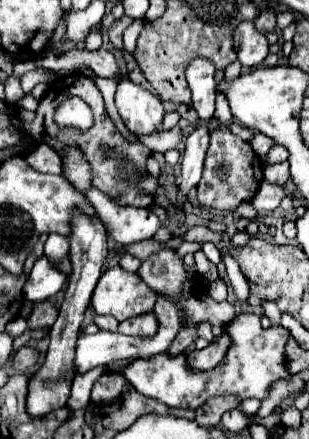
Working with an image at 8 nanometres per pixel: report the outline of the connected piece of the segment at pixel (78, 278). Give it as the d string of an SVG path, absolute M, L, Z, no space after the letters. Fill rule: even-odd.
M76 214L72 218L72 234L68 236L70 240L70 262L72 262L72 274L70 274L70 284L66 290L64 304L60 306L60 314L56 322L52 324L50 330L50 348L46 354L44 364L36 372L36 376L30 380L28 388L28 400L26 400L26 410L30 416L46 416L58 408L64 408L70 396L70 382L72 382L72 360L74 360L74 348L76 340L82 328L84 312L86 306L90 304L92 292L96 288L96 282L102 274L102 264L108 256L108 236L104 230L104 224L98 218L88 218L84 214Z

